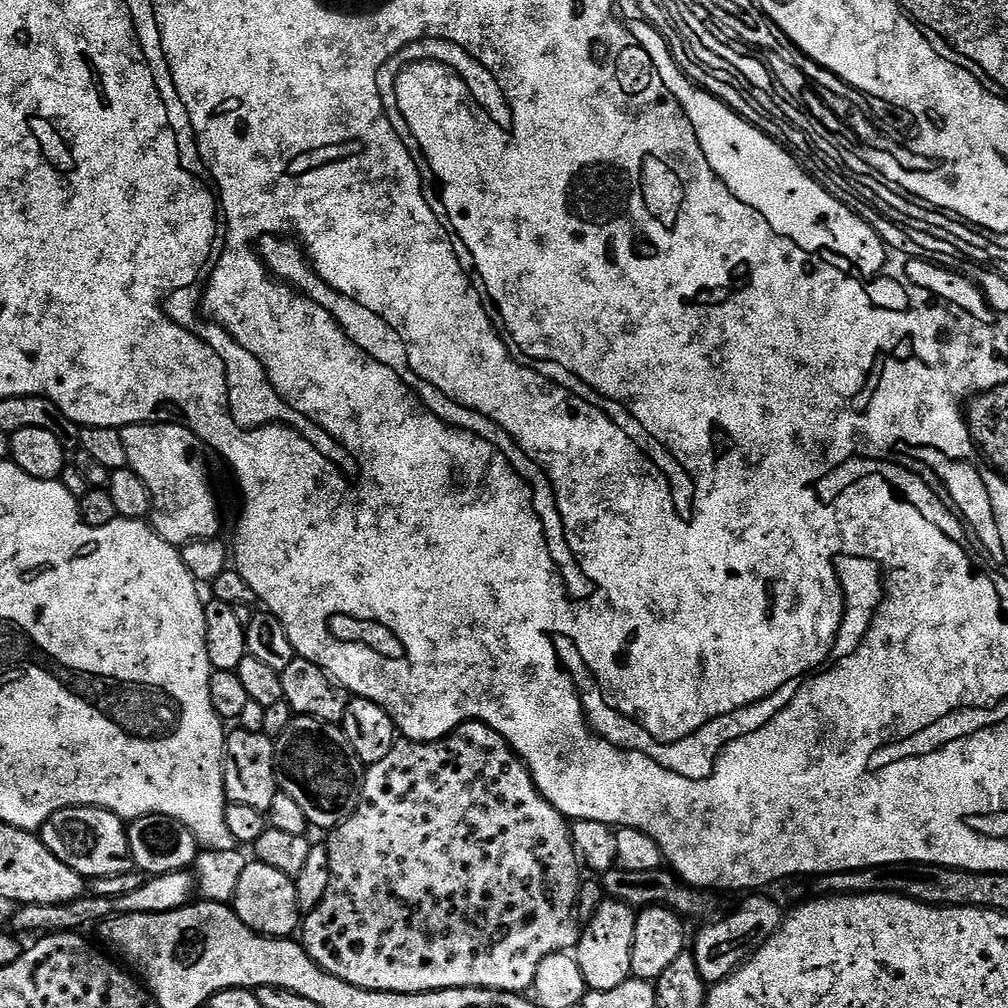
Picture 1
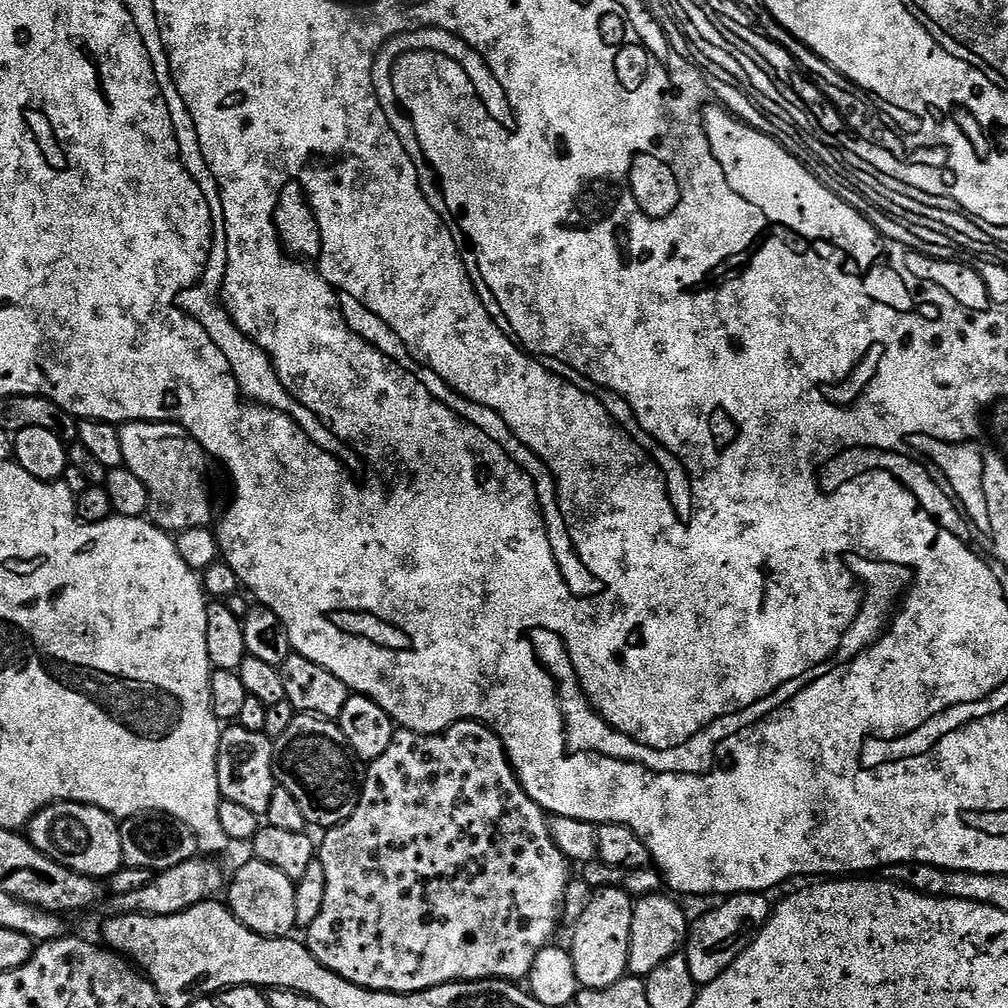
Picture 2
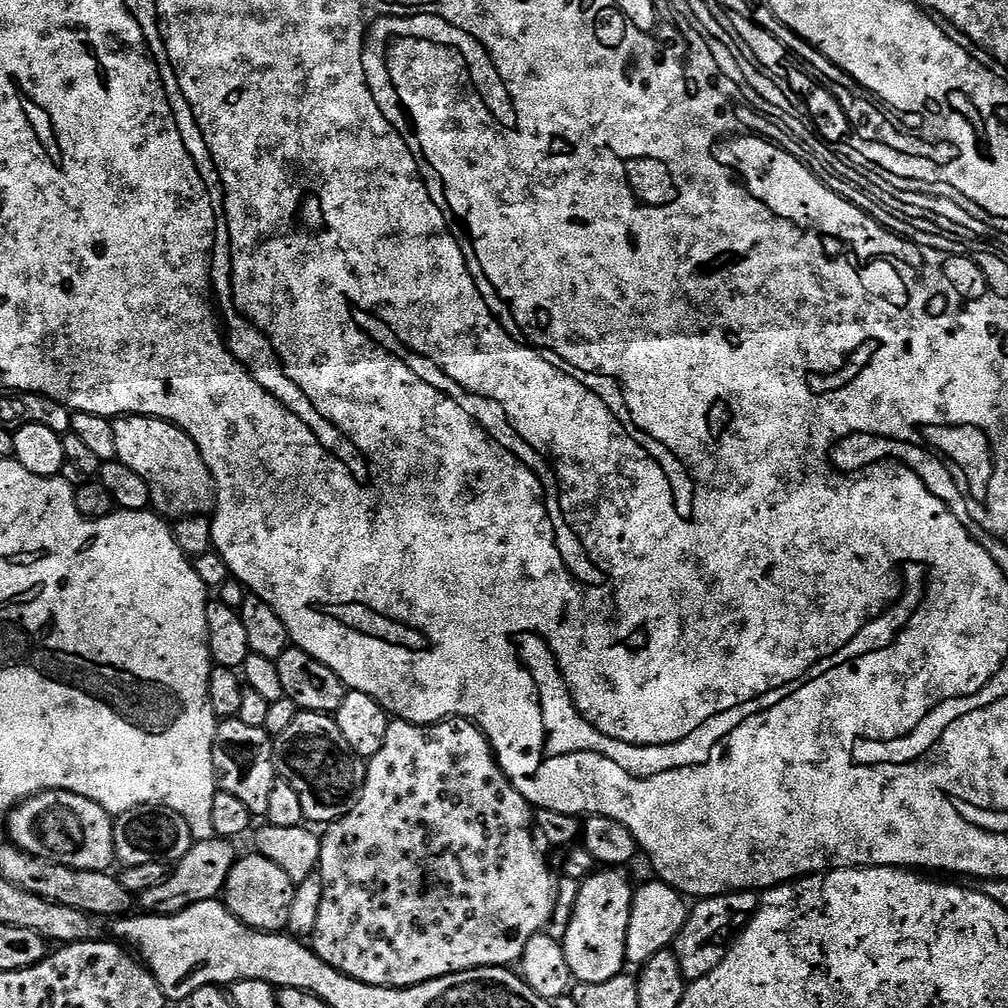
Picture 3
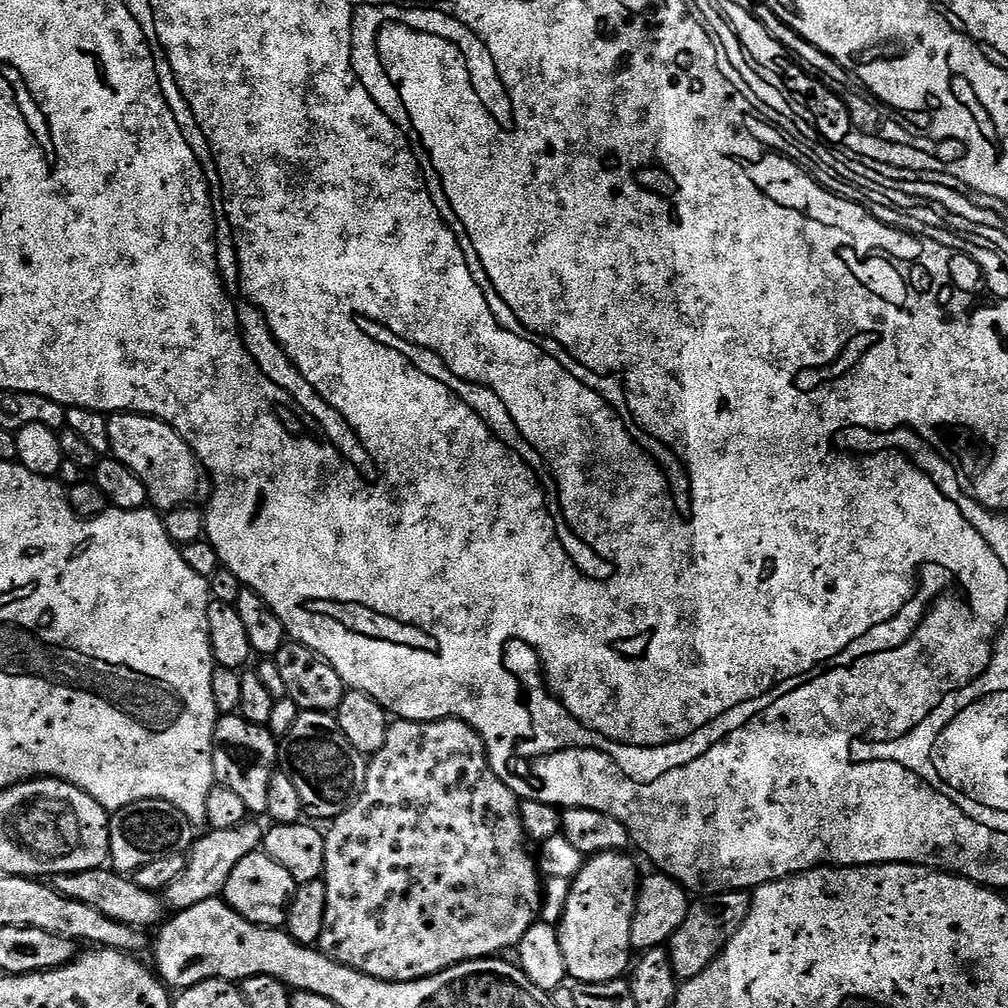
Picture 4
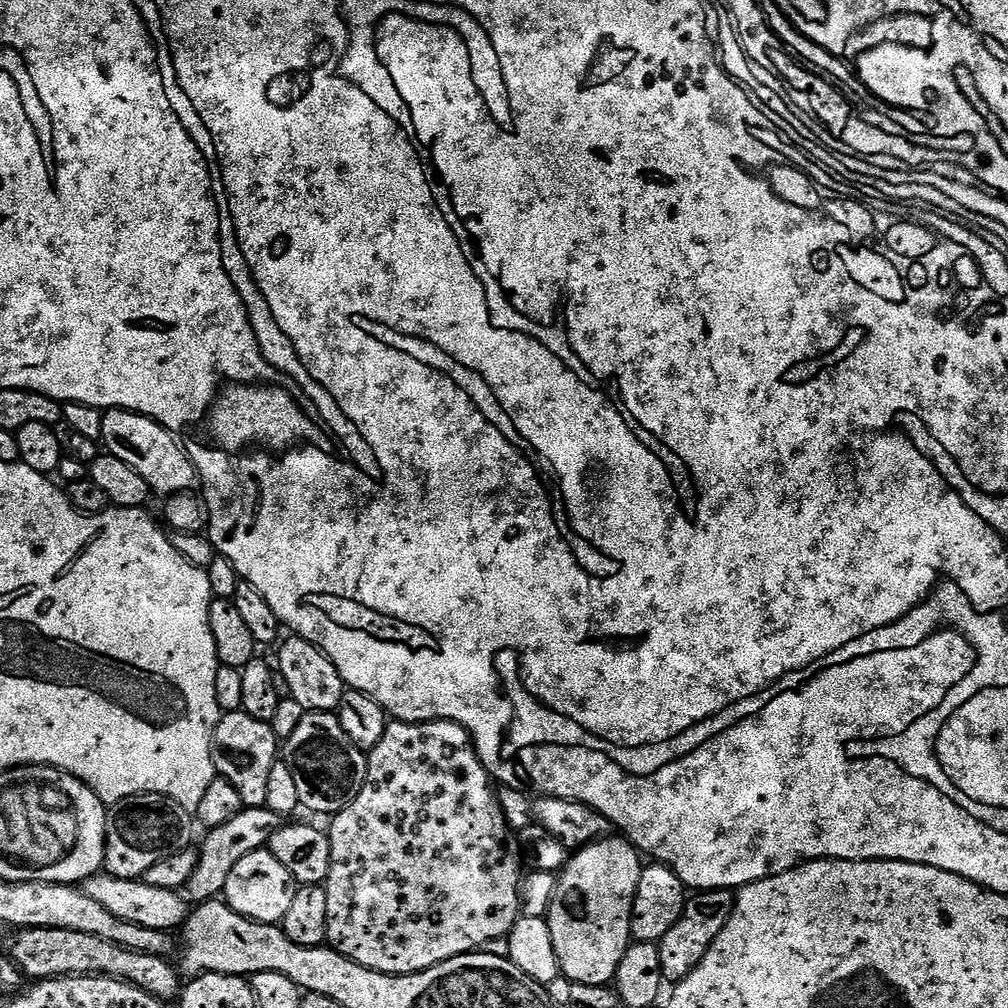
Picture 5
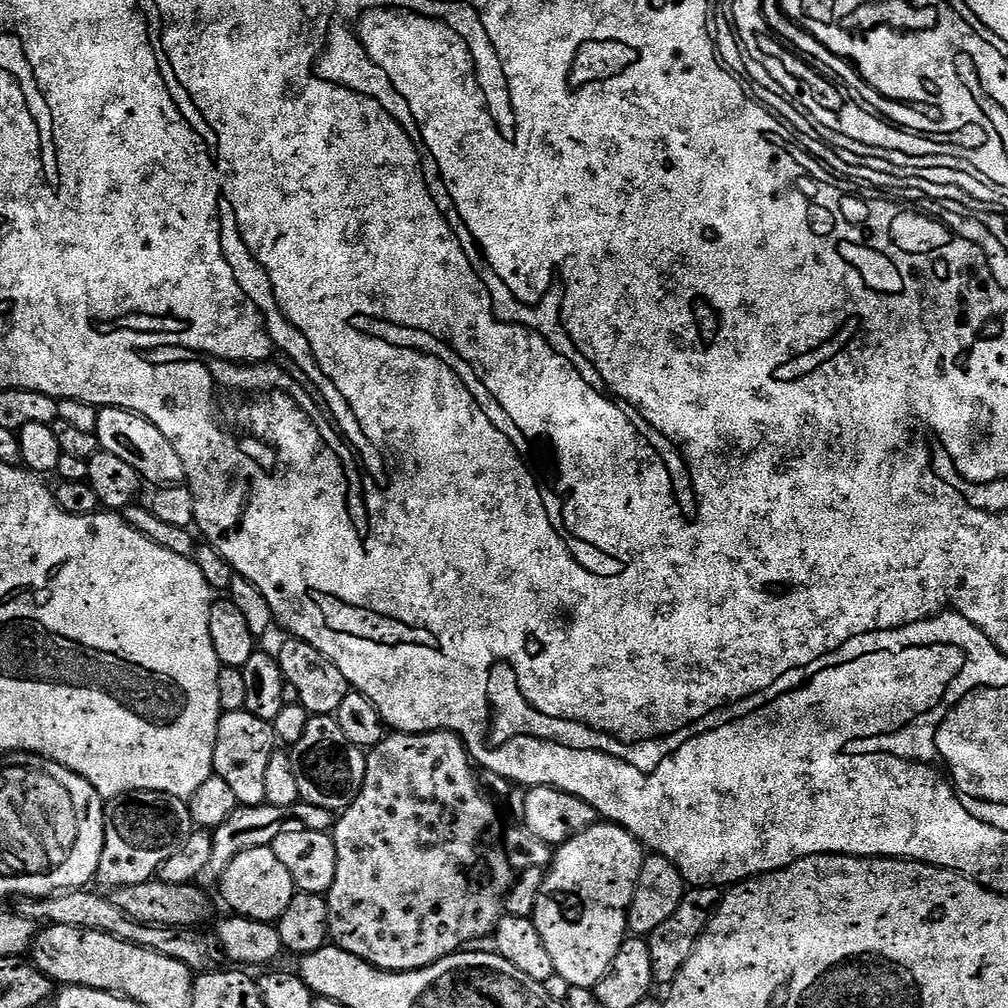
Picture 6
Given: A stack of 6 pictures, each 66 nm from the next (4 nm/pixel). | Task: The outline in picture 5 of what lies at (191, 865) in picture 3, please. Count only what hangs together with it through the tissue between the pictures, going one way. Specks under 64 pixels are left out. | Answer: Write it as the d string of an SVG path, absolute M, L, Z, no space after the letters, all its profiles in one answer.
M266 806L263 808L245 808L226 826L218 826L207 833L204 844L199 845L200 857L194 874L190 874L190 882L186 887L186 896L193 905L199 906L215 900L223 893L226 878L230 878L230 870L242 862L242 858L251 852L259 852L267 845L268 839L282 827L282 817L274 814Z

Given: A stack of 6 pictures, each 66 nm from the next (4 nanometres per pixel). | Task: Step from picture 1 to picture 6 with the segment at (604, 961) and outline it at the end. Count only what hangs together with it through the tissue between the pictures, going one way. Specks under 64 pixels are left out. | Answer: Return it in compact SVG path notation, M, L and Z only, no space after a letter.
M598 822L590 826L590 830L582 830L582 834L555 849L544 884L540 887L536 909L530 918L538 934L542 934L542 943L550 953L550 962L554 962L555 975L566 978L572 988L595 989L606 970L610 970L614 954L618 954L622 942L629 935L628 908L632 904L645 855L645 849L625 828L607 822Z

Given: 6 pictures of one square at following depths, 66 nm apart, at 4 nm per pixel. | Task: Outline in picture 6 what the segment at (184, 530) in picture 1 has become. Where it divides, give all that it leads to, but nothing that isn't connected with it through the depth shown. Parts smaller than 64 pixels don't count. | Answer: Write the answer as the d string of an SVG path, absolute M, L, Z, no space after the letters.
M100 408L97 414L96 437L101 449L118 458L123 458L134 470L138 470L141 481L152 486L167 486L178 484L184 480L182 458L178 458L178 450L170 446L170 438L137 412L125 408Z

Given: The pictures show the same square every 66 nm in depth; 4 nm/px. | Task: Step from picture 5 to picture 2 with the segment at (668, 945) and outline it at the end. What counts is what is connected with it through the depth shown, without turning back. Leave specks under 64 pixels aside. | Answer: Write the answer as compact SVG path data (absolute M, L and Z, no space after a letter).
M740 892L737 896L727 897L717 908L712 908L709 912L704 912L700 917L691 921L688 938L684 941L682 954L690 966L690 974L698 986L703 986L714 982L714 978L720 975L730 967L730 965L749 948L752 941L756 939L760 929L768 921L774 907L773 901L768 901L769 897L763 892Z

